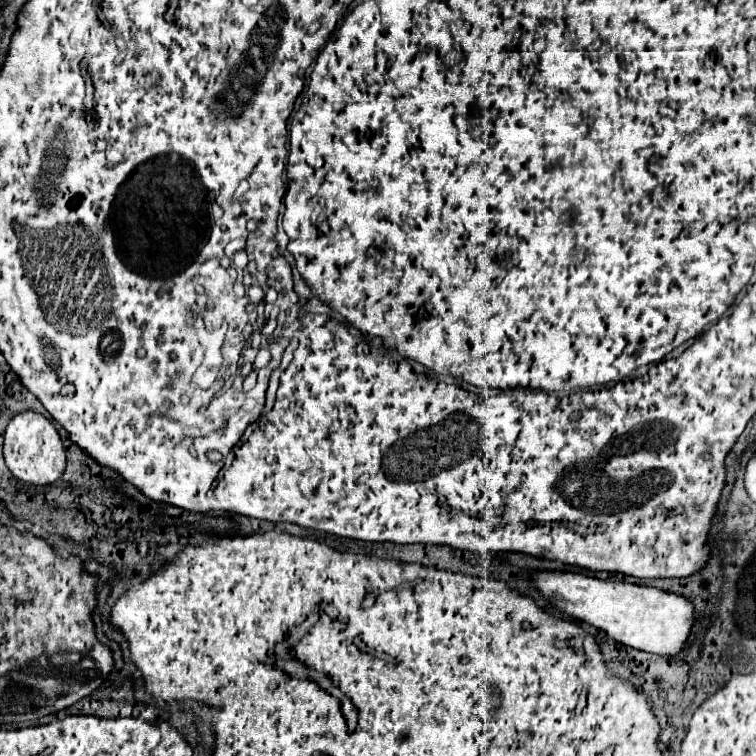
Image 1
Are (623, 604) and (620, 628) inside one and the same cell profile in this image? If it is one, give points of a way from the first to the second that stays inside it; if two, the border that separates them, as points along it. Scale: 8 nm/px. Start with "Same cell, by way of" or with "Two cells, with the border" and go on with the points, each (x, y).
Same cell, by way of (619, 616)

